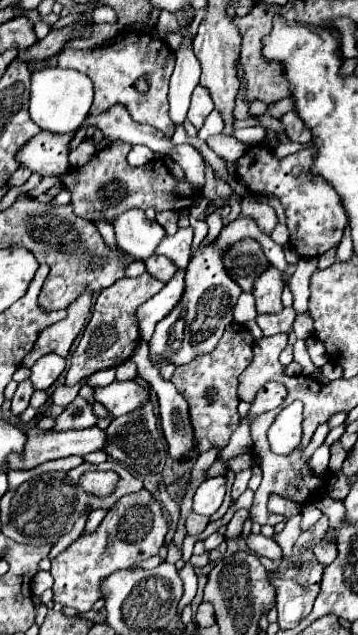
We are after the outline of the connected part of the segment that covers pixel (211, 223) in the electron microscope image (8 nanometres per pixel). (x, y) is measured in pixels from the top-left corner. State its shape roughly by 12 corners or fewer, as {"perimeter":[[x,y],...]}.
{"perimeter":[[222,208],[209,215],[204,245],[209,245],[219,235],[223,227]]}

